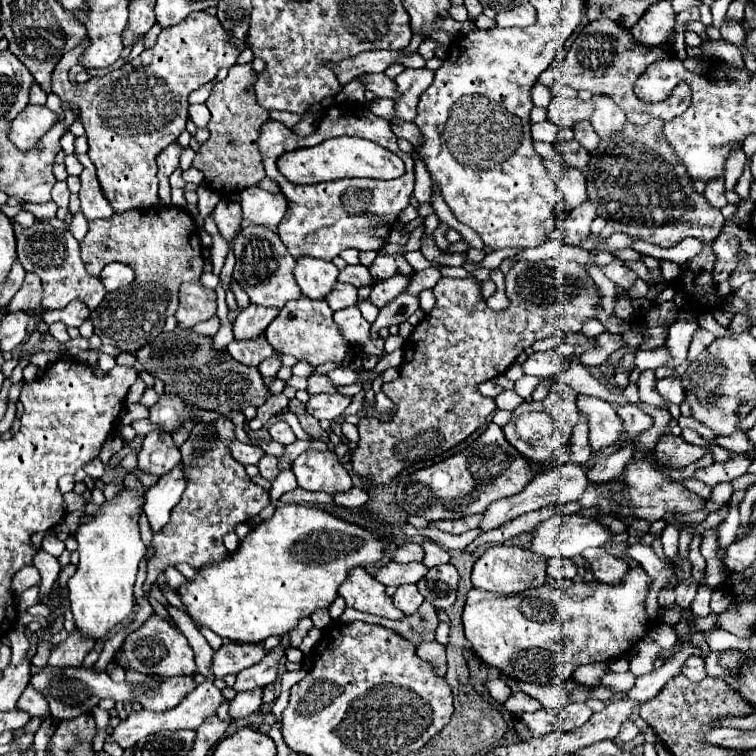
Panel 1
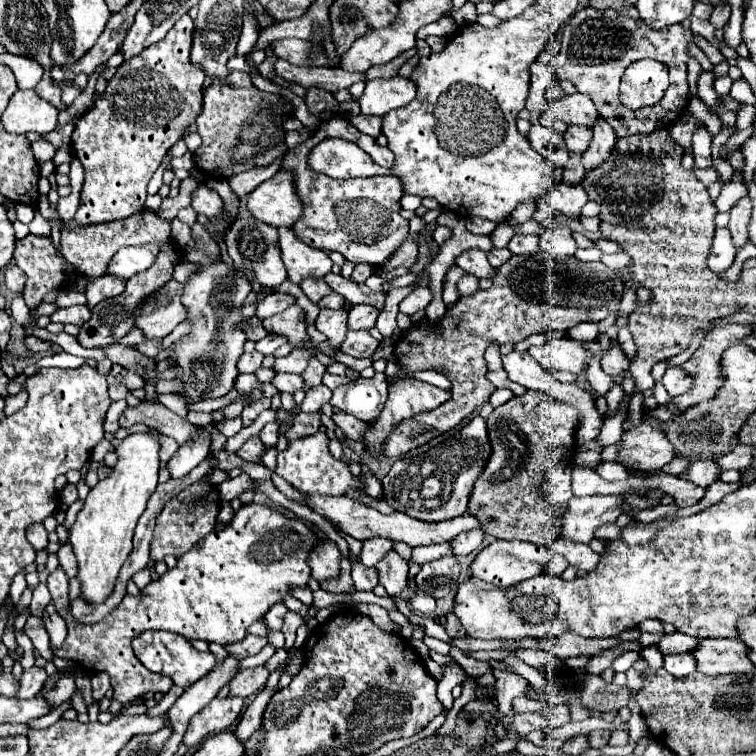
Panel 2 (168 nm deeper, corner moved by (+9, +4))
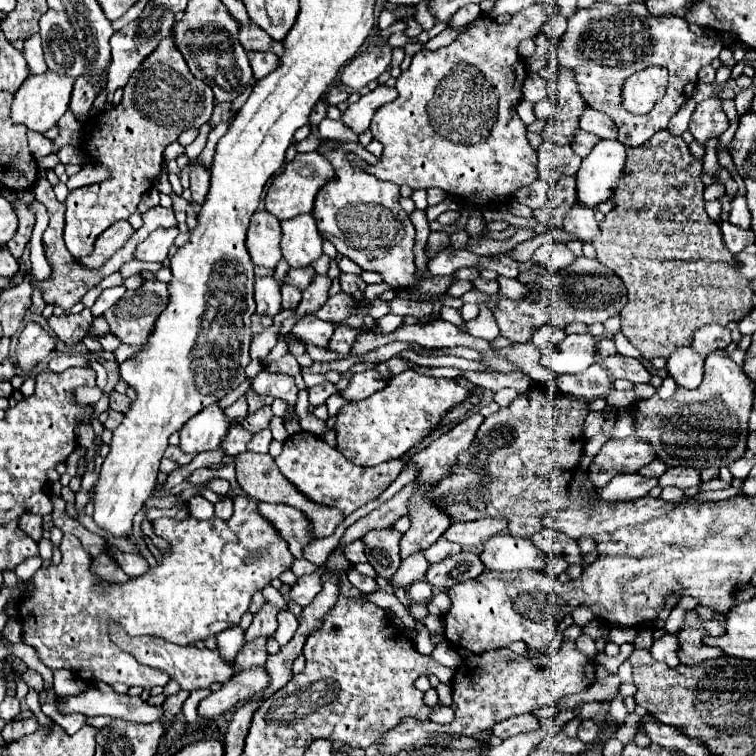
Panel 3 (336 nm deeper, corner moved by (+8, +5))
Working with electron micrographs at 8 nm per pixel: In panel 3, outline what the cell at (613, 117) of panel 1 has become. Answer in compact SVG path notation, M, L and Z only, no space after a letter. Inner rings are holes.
M602 139L576 173L576 205L596 209L614 197L618 179L626 163L626 147L618 141Z

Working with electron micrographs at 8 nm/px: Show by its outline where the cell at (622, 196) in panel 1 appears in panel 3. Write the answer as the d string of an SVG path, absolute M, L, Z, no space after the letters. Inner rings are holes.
M662 131L644 145L628 149L626 157L626 169L618 189L618 193L626 195L614 195L616 209L600 223L600 237L594 241L596 259L612 269L628 289L628 305L620 313L622 335L640 349L646 359L668 359L674 349L690 345L694 329L708 323L726 325L742 319L754 307L754 291L748 287L748 279L732 267L732 253L722 241L720 227L704 209L704 183L700 179L702 161L690 155L684 139Z

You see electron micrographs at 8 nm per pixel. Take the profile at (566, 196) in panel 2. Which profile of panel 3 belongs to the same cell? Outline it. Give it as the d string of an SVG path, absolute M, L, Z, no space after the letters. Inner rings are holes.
M578 205L572 207L572 211L566 215L564 219L564 229L572 235L576 235L578 241L588 241L592 243L598 235L598 221L594 219L594 213L590 213L590 209L578 209Z

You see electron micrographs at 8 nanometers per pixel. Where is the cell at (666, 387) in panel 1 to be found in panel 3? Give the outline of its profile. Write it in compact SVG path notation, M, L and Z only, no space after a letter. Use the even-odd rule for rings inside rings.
M692 347L676 349L668 359L668 375L686 389L696 389L702 383L702 365L706 355L694 351Z

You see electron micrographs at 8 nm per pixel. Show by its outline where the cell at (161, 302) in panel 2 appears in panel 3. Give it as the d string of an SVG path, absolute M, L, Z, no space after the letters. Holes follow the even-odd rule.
M154 279L136 291L126 291L126 295L104 313L110 333L126 345L144 345L158 313L166 307L166 297L168 283Z

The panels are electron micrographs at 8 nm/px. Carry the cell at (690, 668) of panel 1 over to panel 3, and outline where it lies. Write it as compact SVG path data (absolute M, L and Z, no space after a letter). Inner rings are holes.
M662 635L650 647L650 653L656 661L664 661L670 667L678 667L678 639L674 635Z

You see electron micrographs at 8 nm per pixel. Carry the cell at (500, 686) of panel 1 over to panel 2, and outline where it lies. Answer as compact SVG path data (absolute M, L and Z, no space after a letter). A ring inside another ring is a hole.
M455 646L451 648L451 658L455 658L469 676L483 676L487 672L493 672L493 668L489 666L489 662L481 662L481 660L471 658L471 656L465 656L465 652L461 652Z

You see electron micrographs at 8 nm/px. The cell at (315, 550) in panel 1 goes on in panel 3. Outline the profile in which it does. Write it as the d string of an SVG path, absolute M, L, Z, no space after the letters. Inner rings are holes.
M232 497L232 503L234 513L230 519L212 517L206 521L198 521L194 517L186 517L178 521L172 517L160 517L152 521L154 535L168 541L168 551L162 551L162 561L156 567L148 567L144 575L130 577L126 583L108 583L106 591L96 591L96 587L102 585L104 579L92 573L92 557L84 551L80 539L72 533L66 533L60 543L62 561L58 565L40 567L30 579L36 591L24 595L18 601L22 641L34 647L40 661L52 671L68 669L84 681L102 681L106 685L126 683L130 687L140 685L144 689L152 689L156 685L164 687L170 681L168 673L152 669L148 665L140 665L130 653L122 651L118 645L110 641L110 619L118 621L130 637L152 635L162 637L166 641L174 641L178 645L194 645L196 641L214 637L230 625L238 625L240 617L250 607L254 591L262 591L274 577L288 571L294 561L286 541L282 541L278 531L264 517L258 517L256 501L250 501L250 497Z

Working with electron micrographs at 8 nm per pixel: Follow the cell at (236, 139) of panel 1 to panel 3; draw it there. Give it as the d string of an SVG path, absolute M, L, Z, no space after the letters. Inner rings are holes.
M216 103L214 105L214 115L210 119L210 125L218 125L220 121L232 121L230 103Z

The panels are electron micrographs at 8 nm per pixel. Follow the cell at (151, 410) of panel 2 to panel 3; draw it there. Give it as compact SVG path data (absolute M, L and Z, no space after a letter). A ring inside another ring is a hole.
M110 391L110 409L118 413L126 413L130 407L130 399L126 395L120 395L118 391Z

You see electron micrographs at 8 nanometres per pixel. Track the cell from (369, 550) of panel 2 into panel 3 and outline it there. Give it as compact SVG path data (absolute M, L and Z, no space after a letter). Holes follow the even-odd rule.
M358 539L358 541L354 541L354 543L348 543L346 547L344 547L344 557L350 561L350 563L364 563L366 561L366 555L364 555L364 545L362 545L362 541Z

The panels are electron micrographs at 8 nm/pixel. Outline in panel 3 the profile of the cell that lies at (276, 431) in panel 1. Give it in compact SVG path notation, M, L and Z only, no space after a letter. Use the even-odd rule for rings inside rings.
M264 429L262 433L256 433L246 447L248 447L248 451L252 451L252 453L268 453L270 441L272 441L272 433L270 433L270 429Z

